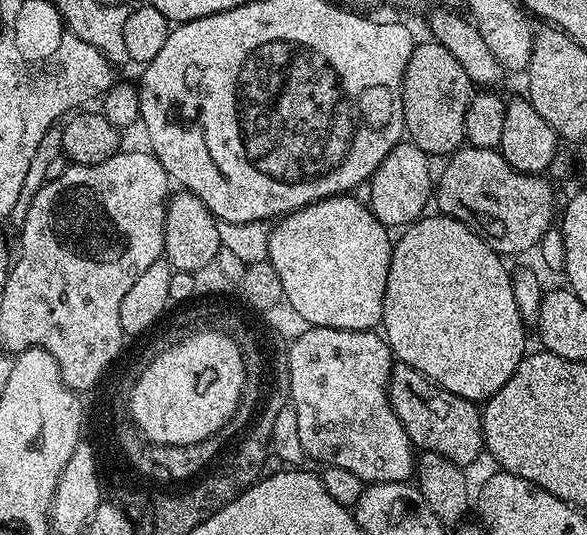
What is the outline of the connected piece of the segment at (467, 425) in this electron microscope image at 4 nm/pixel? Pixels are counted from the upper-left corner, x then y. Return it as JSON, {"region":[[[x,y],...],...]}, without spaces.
{"region":[[[402,363],[391,366],[387,394],[397,419],[401,419],[401,427],[405,427],[416,450],[436,453],[464,467],[470,467],[478,459],[479,452],[484,452],[483,414],[476,402],[445,391],[421,371]]]}

